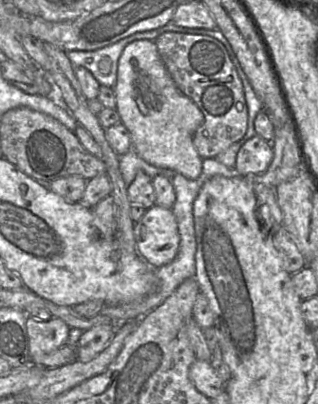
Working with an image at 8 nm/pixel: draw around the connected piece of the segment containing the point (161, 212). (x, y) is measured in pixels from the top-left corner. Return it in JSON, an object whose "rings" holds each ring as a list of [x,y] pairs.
{"rings":[[[154,205],[134,225],[138,254],[153,268],[169,264],[177,255],[180,236],[171,209]]]}

